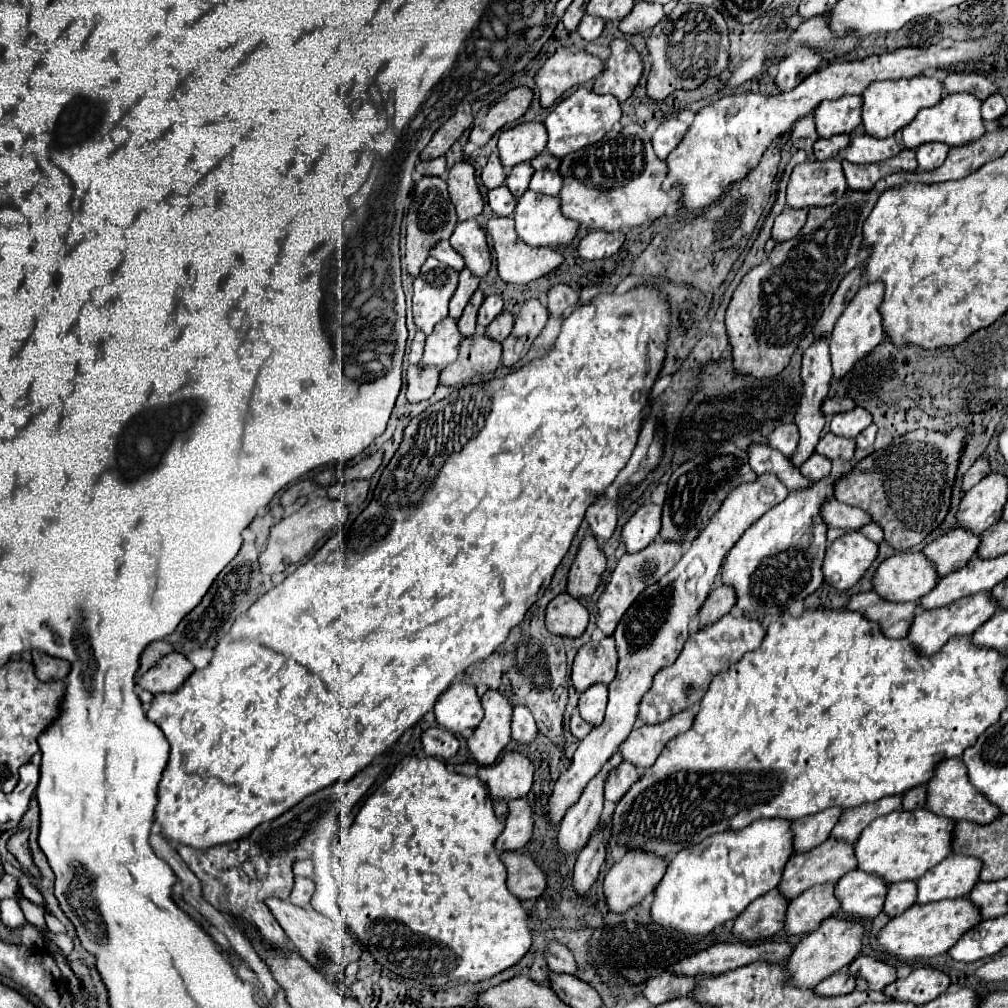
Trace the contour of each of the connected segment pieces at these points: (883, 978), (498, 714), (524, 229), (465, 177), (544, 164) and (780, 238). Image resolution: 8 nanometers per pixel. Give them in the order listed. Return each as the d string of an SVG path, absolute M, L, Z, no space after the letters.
M859 955L851 963L849 971L857 979L857 989L883 991L889 983L897 979L897 969L893 965L883 963L875 957L865 957L865 955Z
M491 689L481 697L481 703L485 709L485 717L469 737L467 745L471 755L479 763L491 765L511 741L513 705L499 691Z
M525 191L521 199L517 201L515 207L515 229L521 241L533 245L533 247L559 247L565 243L571 243L579 223L573 219L567 219L561 213L561 199L559 197L549 197L549 195L539 195L535 191Z
M461 161L455 163L449 171L449 195L457 209L459 221L473 219L483 211L483 197L479 193L477 181L475 181L475 169L471 163Z
M541 153L541 155L537 155L531 161L531 167L533 169L551 169L551 171L557 171L559 169L559 163L561 163L561 159L557 159L557 157L549 155L549 153Z
M785 209L773 223L773 239L777 243L789 241L791 237L795 237L801 231L803 221L807 219L807 211L795 211L795 209Z

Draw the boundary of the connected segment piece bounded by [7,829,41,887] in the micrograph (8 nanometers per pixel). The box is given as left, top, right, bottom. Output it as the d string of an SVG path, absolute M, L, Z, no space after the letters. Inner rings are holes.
M21 829L17 831L9 841L7 841L7 849L15 855L15 859L33 875L33 885L39 887L41 879L39 879L39 869L33 863L31 857L31 849L29 849L29 829Z

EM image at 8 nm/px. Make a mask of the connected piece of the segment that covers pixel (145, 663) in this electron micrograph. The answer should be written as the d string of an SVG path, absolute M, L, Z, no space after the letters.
M153 641L145 647L145 651L141 653L141 661L139 661L139 669L137 669L137 675L143 675L147 669L151 669L163 655L171 653L173 651L173 645L167 643L167 641Z

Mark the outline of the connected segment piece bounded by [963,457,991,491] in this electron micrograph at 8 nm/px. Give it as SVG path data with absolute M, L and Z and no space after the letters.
M979 457L975 461L975 465L967 471L967 475L963 477L963 489L969 491L973 485L977 485L987 473L991 471L991 465L989 465L989 457Z

